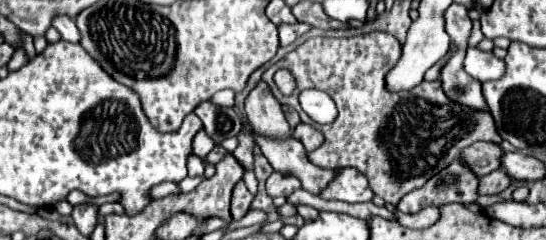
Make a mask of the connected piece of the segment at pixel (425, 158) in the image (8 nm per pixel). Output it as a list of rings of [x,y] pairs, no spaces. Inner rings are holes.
[[[385,31],[355,37],[311,37],[263,73],[277,101],[293,107],[303,123],[323,133],[325,143],[311,153],[313,163],[321,169],[357,167],[369,179],[373,193],[391,205],[397,205],[413,189],[423,187],[465,145],[475,141],[495,141],[501,145],[503,141],[491,113],[451,101],[441,87],[441,79],[421,81],[409,91],[389,91],[385,75],[395,67],[399,57],[401,43]],[[283,67],[297,79],[297,89],[289,97],[273,81],[275,71]],[[305,89],[319,89],[331,95],[339,111],[333,123],[319,125],[307,117],[299,105],[299,93]]]

